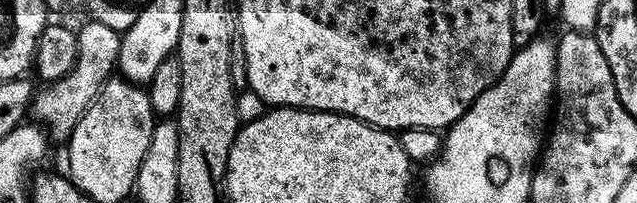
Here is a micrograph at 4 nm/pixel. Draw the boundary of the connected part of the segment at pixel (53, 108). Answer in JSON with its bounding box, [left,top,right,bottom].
[30,20,121,142]

